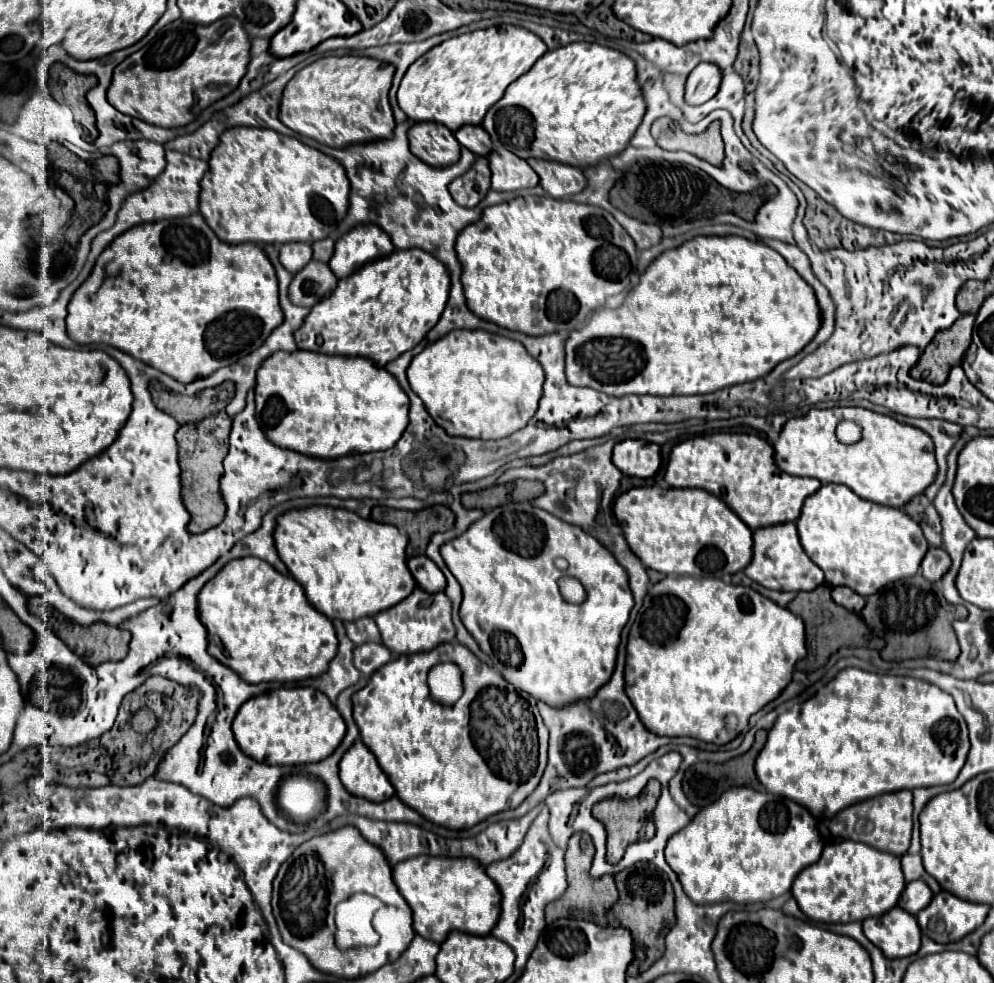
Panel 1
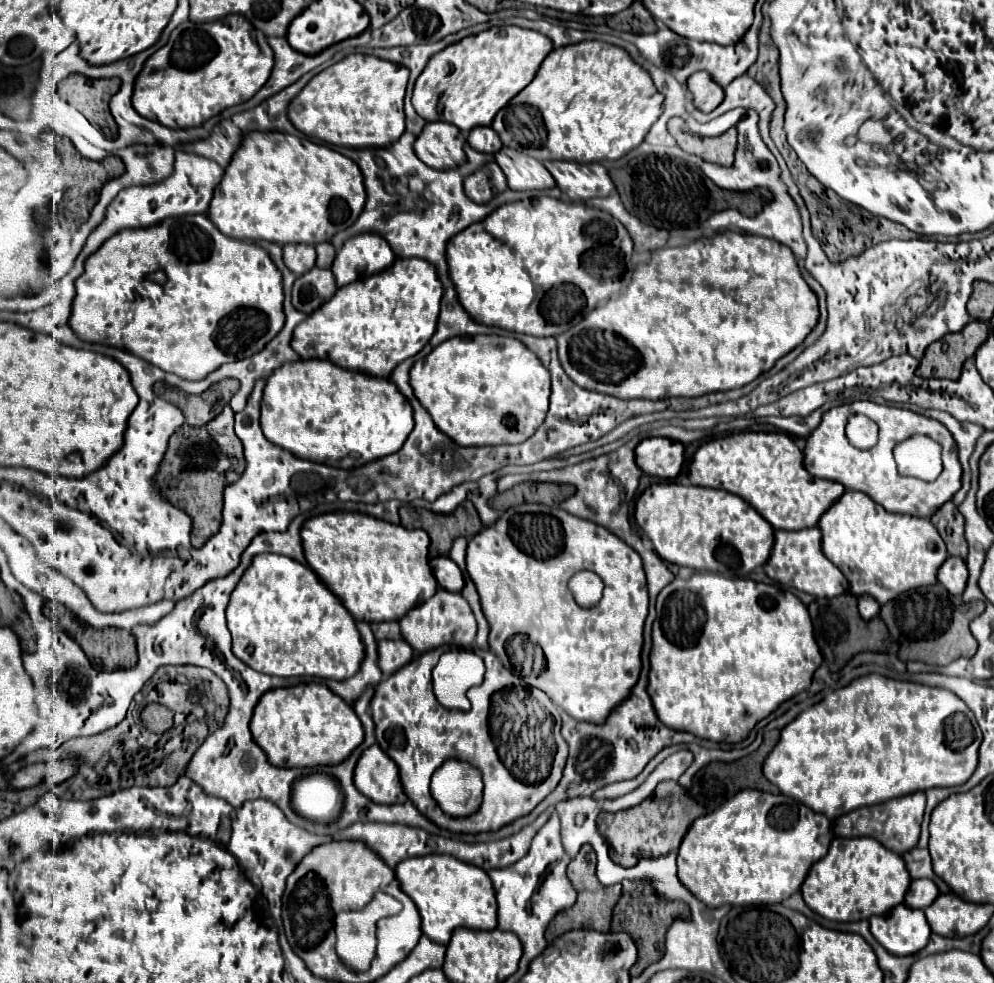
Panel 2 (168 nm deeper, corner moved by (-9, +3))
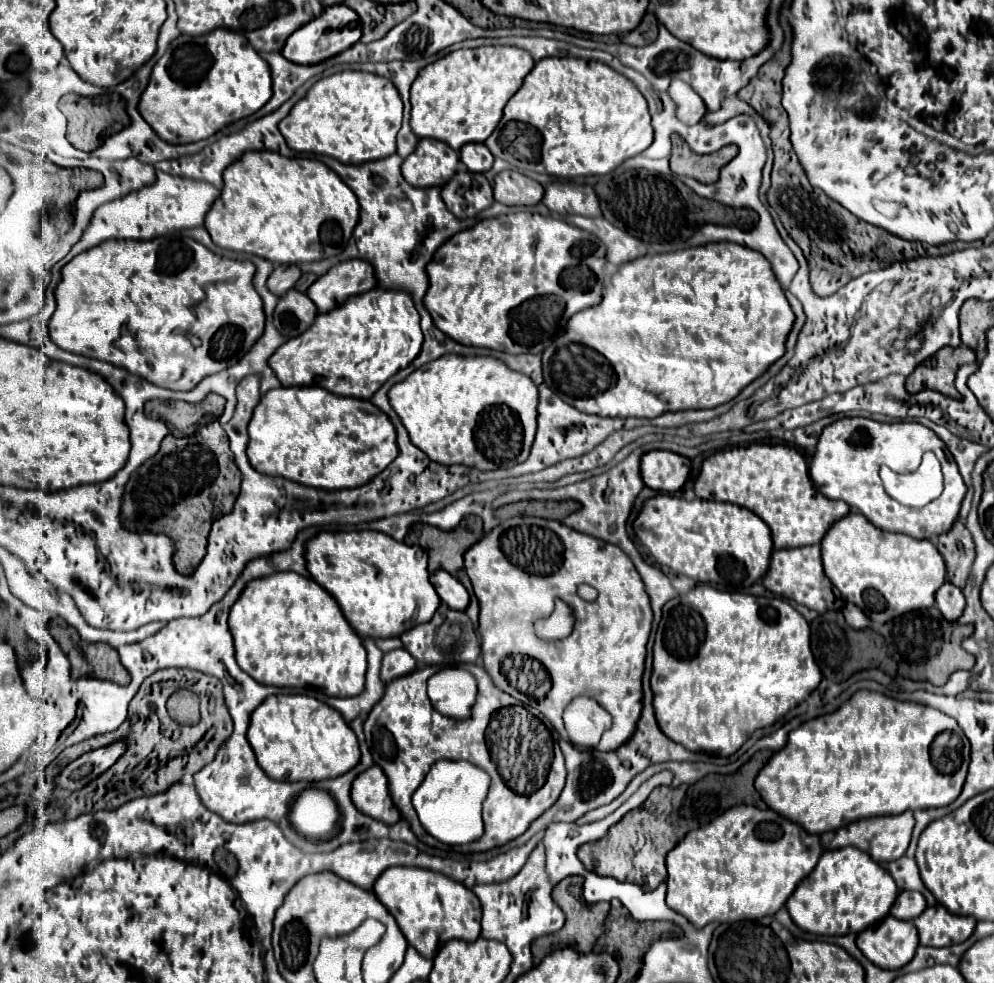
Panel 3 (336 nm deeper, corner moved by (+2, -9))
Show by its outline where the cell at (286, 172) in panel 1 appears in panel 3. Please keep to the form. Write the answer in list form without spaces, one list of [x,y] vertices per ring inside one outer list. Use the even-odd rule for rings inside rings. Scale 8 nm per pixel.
[[[242,153],[224,171],[224,187],[220,197],[206,213],[206,229],[212,241],[222,249],[246,251],[272,263],[310,263],[338,255],[358,223],[358,199],[354,191],[318,159],[284,157],[280,153]]]

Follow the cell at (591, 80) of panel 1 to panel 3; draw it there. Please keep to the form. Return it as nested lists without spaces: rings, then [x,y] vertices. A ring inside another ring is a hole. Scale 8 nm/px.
[[[552,57],[534,65],[484,145],[518,171],[576,179],[612,173],[622,161],[642,153],[652,135],[648,103],[622,73],[594,59]]]

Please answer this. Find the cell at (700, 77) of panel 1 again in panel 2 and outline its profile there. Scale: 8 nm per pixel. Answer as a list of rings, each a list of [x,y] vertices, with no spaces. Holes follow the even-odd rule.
[[[697,71],[687,79],[687,87],[693,95],[693,105],[701,111],[713,111],[723,101],[723,89],[709,77],[707,71]]]

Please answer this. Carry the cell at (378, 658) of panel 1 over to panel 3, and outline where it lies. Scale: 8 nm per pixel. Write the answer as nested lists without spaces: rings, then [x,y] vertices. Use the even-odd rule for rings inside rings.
[[[406,649],[390,651],[390,653],[386,653],[382,657],[380,679],[382,679],[382,683],[388,683],[388,681],[392,681],[396,677],[402,677],[404,673],[412,673],[414,667],[416,667],[416,661]]]

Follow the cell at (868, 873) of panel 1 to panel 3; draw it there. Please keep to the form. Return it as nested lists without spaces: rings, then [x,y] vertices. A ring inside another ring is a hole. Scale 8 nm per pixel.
[[[852,847],[828,851],[820,857],[816,869],[804,877],[786,901],[786,909],[794,923],[804,931],[818,935],[860,933],[876,921],[882,921],[898,897],[892,875],[882,869],[868,853]]]

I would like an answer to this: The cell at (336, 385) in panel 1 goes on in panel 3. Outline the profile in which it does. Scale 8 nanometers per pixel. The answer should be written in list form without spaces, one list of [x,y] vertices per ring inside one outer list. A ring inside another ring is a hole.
[[[278,387],[264,393],[250,419],[248,435],[248,459],[256,471],[322,489],[360,487],[390,465],[398,455],[396,429],[384,411],[376,409],[370,401],[340,397],[320,387]]]

